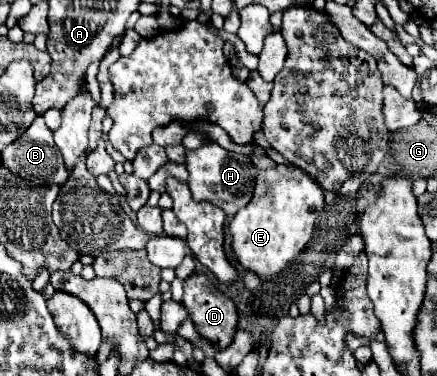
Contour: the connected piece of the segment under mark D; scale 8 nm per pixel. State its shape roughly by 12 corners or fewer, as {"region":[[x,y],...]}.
{"region":[[204,276],[184,282],[196,332],[218,350],[234,340],[234,302]]}

